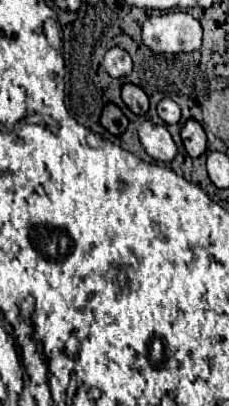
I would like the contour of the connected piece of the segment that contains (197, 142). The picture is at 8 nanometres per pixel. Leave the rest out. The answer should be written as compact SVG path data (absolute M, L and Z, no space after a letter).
M187 120L185 126L181 128L181 138L183 138L183 144L185 144L185 150L191 158L197 158L205 152L205 144L207 144L207 138L205 138L205 130L203 126L197 122L197 120Z

